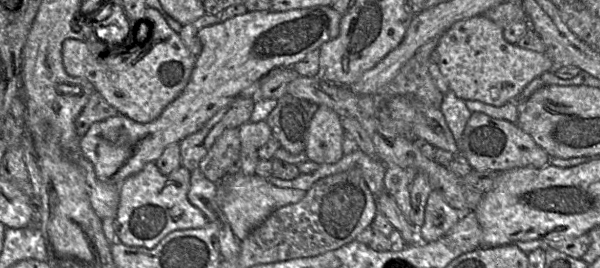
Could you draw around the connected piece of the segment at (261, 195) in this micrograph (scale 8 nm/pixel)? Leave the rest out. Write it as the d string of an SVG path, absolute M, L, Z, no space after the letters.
M242 172L228 173L228 187L223 200L223 214L240 241L261 224L272 212L289 204L298 203L306 192L301 189L278 188L257 175L246 176Z

